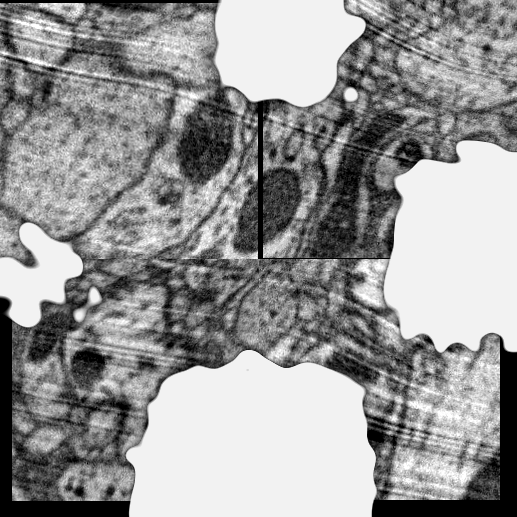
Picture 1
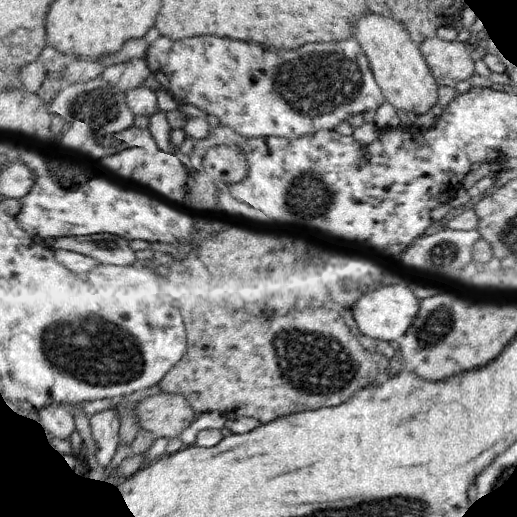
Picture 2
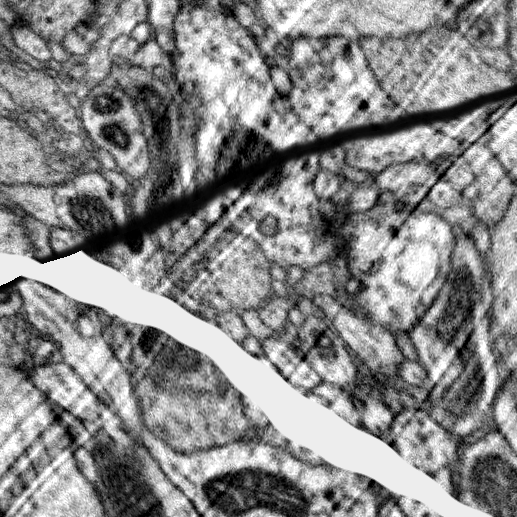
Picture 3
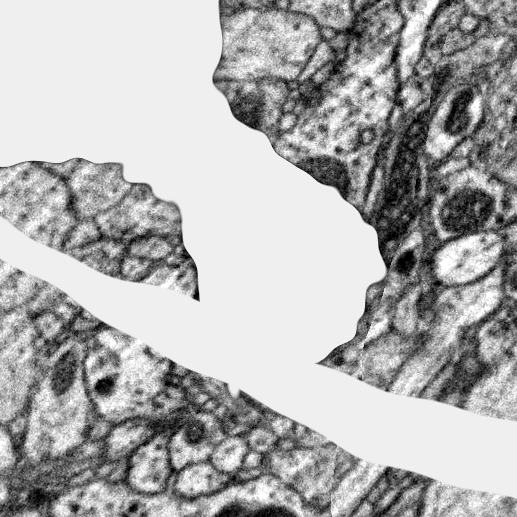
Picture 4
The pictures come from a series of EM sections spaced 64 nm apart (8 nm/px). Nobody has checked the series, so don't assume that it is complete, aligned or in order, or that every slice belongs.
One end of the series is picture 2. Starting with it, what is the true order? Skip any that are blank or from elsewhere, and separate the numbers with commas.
2, 1, 4, 3

